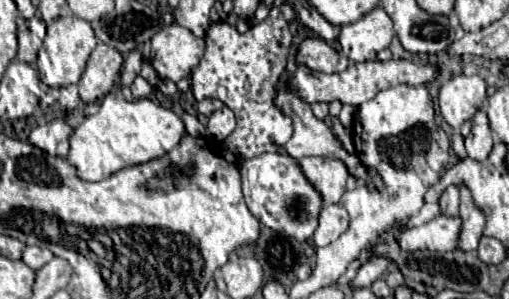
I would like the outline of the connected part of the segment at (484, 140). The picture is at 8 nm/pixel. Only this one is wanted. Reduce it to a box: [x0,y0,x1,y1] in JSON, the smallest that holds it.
[465,124,493,160]

